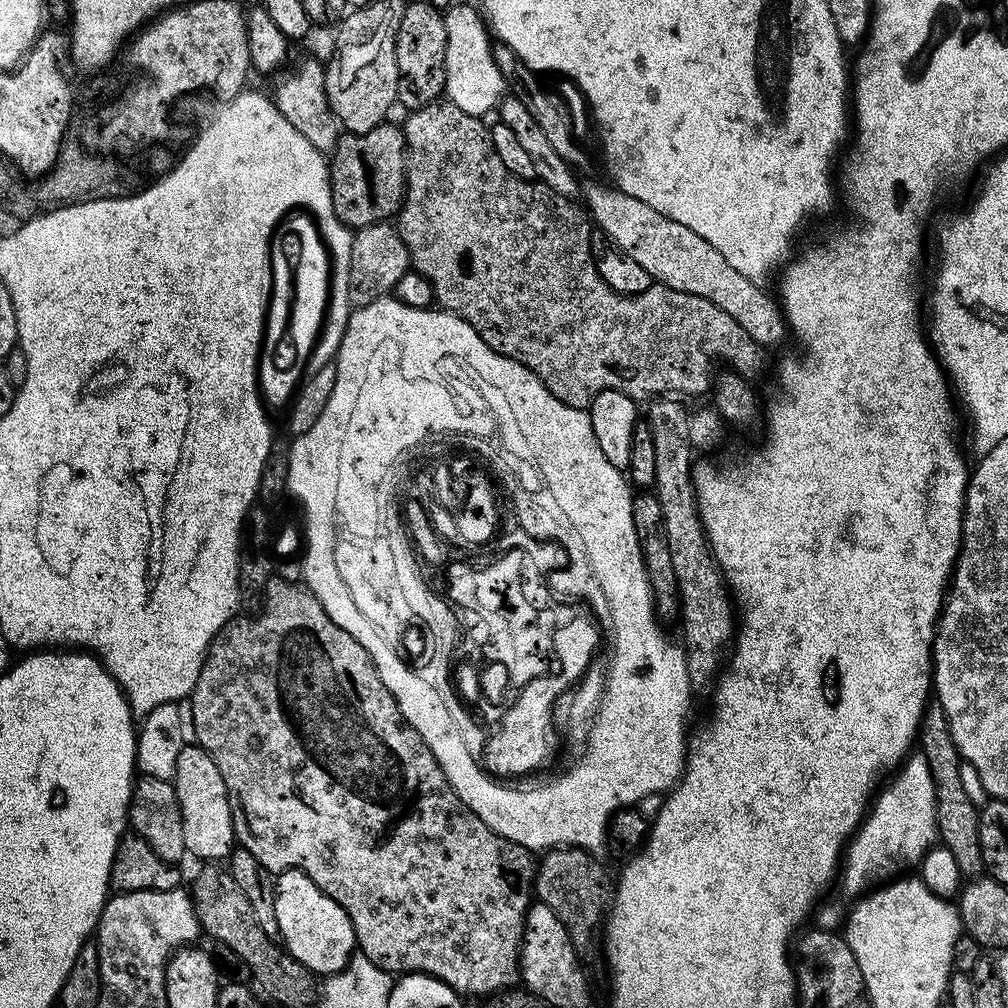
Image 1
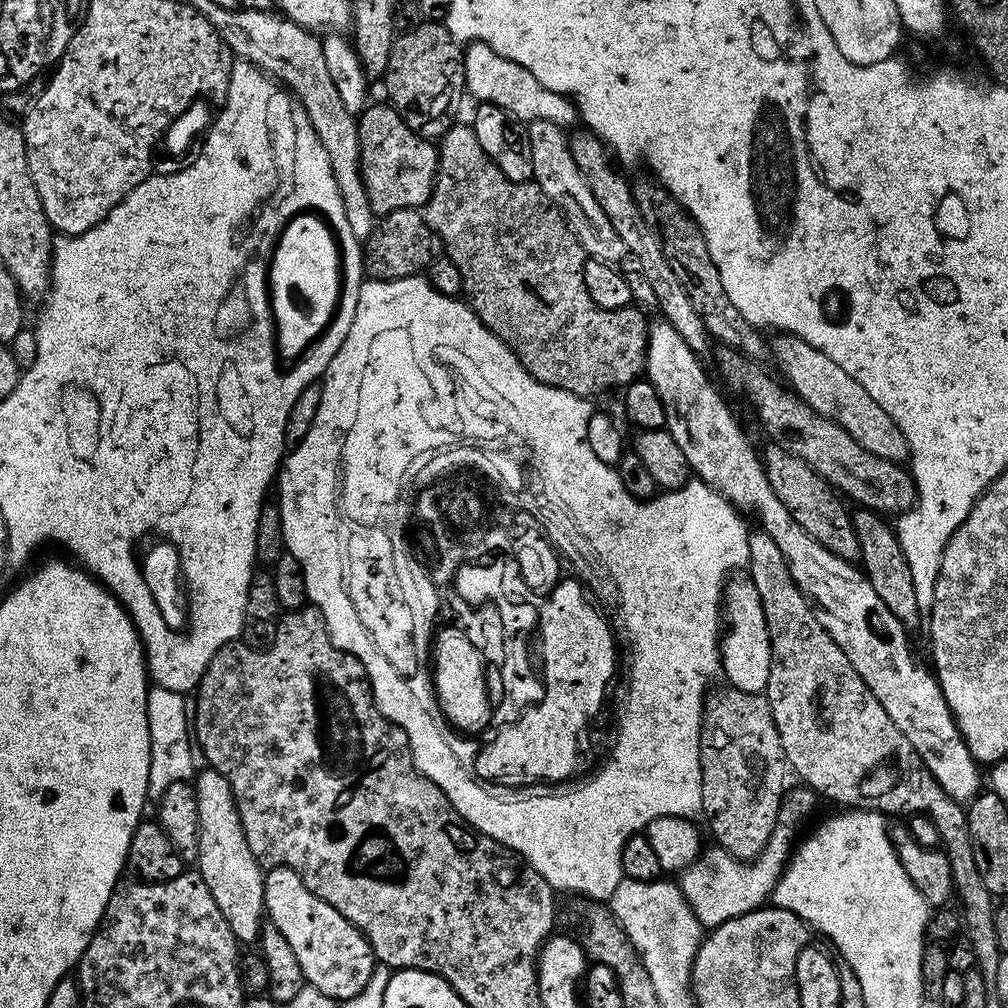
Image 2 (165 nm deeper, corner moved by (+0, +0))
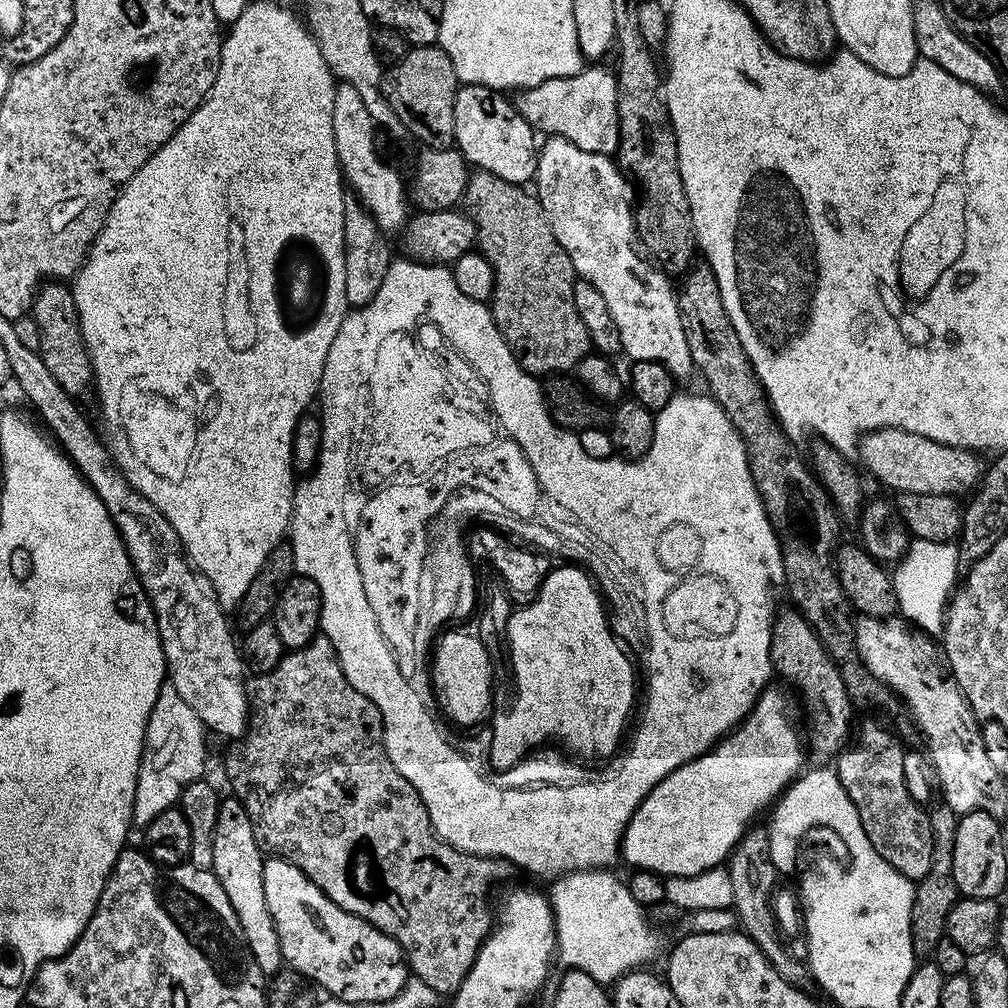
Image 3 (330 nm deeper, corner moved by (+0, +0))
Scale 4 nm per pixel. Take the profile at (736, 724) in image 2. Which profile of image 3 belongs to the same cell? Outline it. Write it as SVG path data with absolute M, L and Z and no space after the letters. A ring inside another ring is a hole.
M756 826L745 833L743 839L733 848L726 861L729 893L733 910L738 915L739 927L766 954L775 970L793 984L800 986L807 981L807 965L792 954L778 929L772 912L771 898L776 890L778 873L769 854L769 836L765 827Z

